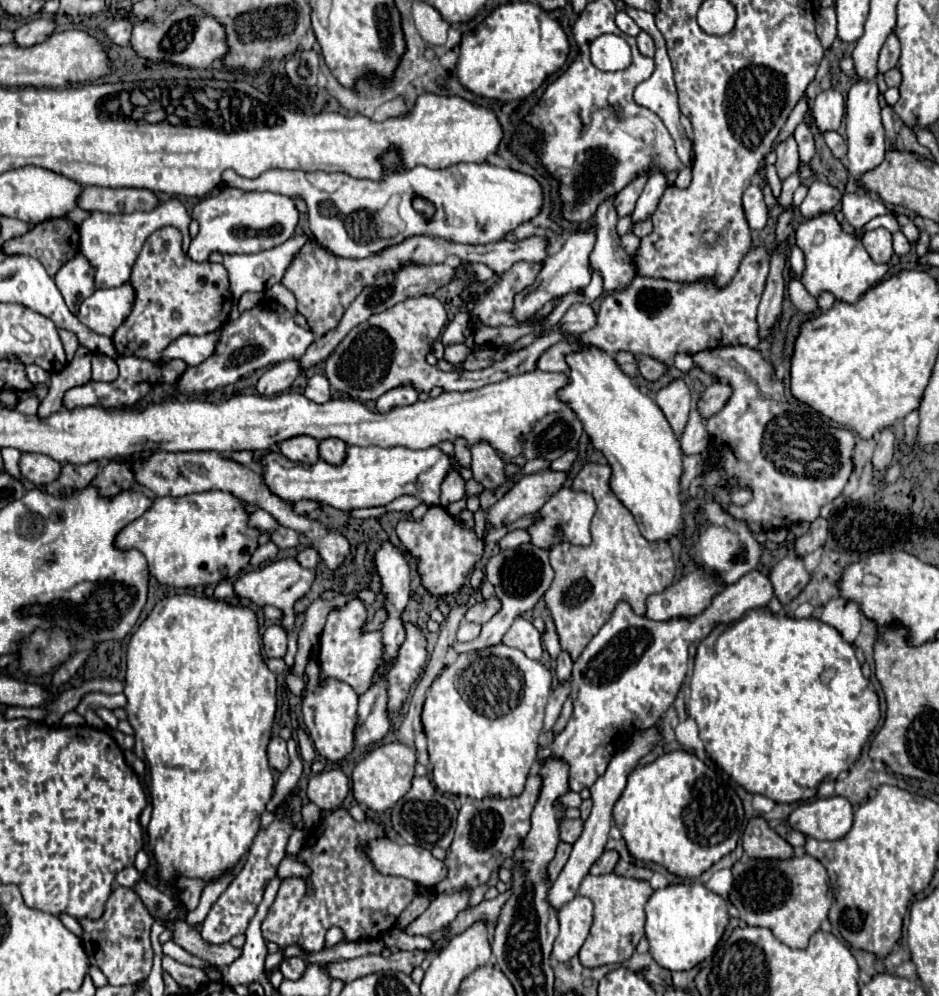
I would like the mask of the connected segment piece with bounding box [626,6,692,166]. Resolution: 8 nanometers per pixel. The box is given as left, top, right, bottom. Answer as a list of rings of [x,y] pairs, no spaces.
[[[626,6],[626,12],[628,12],[628,16],[630,16],[642,30],[646,30],[646,32],[654,38],[654,42],[656,42],[656,56],[654,56],[656,70],[652,72],[652,76],[650,76],[648,80],[644,80],[642,84],[636,86],[636,90],[634,90],[634,100],[636,100],[636,104],[640,104],[640,106],[652,110],[654,114],[658,114],[658,116],[664,120],[668,132],[672,134],[672,138],[674,138],[674,142],[676,142],[676,154],[678,154],[678,158],[682,160],[684,166],[692,166],[692,142],[688,140],[686,132],[684,132],[684,128],[682,128],[682,124],[680,124],[678,96],[676,96],[676,86],[674,86],[674,80],[672,80],[672,64],[670,64],[670,58],[668,58],[668,52],[666,52],[664,38],[662,38],[662,34],[660,34],[660,30],[656,28],[652,14],[646,14],[644,10],[636,10],[636,8],[632,8],[632,6]]]

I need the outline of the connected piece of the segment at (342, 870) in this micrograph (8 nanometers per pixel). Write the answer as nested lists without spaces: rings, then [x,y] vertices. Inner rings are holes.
[[[336,808],[326,814],[320,826],[308,834],[300,852],[300,860],[312,868],[314,892],[308,894],[300,878],[282,880],[278,896],[262,922],[264,940],[276,942],[280,948],[296,944],[310,952],[320,952],[330,926],[340,926],[346,940],[370,940],[384,934],[416,896],[416,884],[402,876],[378,874],[372,862],[358,850],[360,844],[378,836],[384,836],[384,832],[372,818],[356,822],[346,808]]]

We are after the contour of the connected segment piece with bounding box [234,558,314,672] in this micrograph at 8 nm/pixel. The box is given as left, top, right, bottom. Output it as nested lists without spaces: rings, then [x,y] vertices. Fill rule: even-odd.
[[[286,558],[286,560],[278,560],[278,562],[272,562],[272,564],[266,564],[264,568],[258,568],[258,570],[252,570],[252,572],[246,572],[242,574],[236,582],[234,582],[234,594],[238,598],[248,598],[252,600],[254,604],[258,606],[276,606],[282,610],[284,614],[284,628],[288,628],[288,652],[284,656],[284,662],[288,666],[288,670],[292,672],[294,670],[294,656],[296,656],[296,630],[294,630],[294,602],[298,598],[302,598],[308,590],[310,590],[310,584],[314,582],[314,572],[302,568],[294,558]]]

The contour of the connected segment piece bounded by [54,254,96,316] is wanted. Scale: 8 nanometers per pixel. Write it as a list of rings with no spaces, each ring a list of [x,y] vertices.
[[[76,254],[72,260],[68,260],[56,272],[54,282],[56,282],[58,290],[62,292],[64,302],[74,316],[78,314],[78,306],[82,304],[82,300],[86,300],[96,290],[94,268],[82,254]]]

